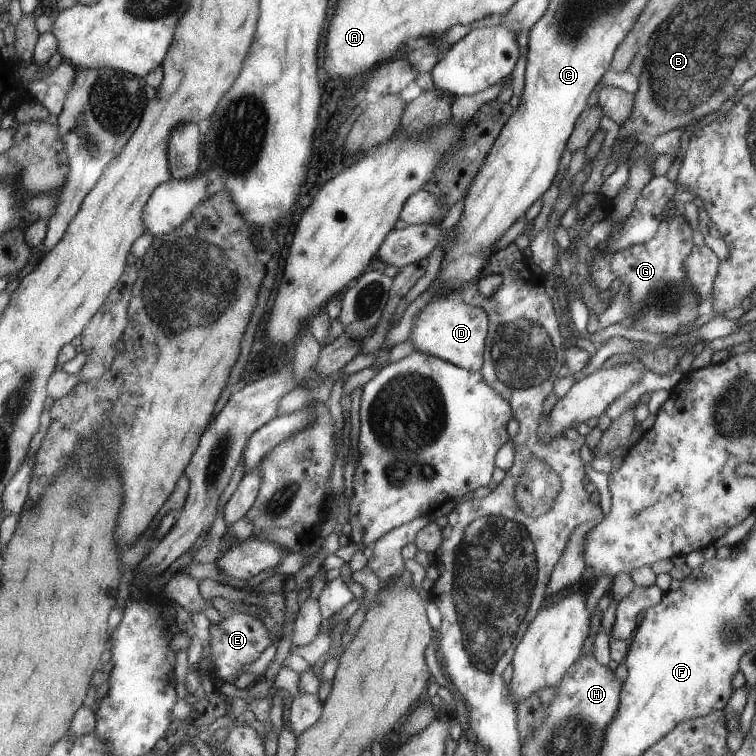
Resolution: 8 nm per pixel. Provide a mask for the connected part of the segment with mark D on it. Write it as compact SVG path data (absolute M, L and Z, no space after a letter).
M447 294L445 297L431 299L413 317L408 338L417 348L417 352L433 355L473 373L481 372L488 330L489 317L485 310L481 307L472 307Z

